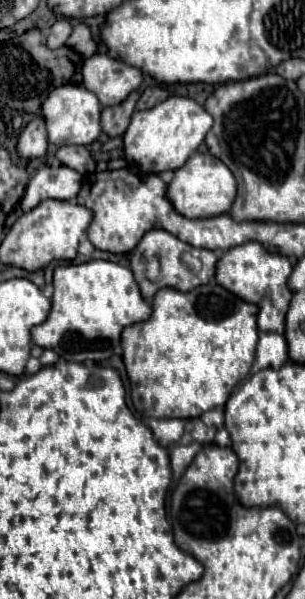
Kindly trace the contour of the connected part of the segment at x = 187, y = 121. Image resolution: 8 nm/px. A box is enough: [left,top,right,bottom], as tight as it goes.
[124,95,212,173]

